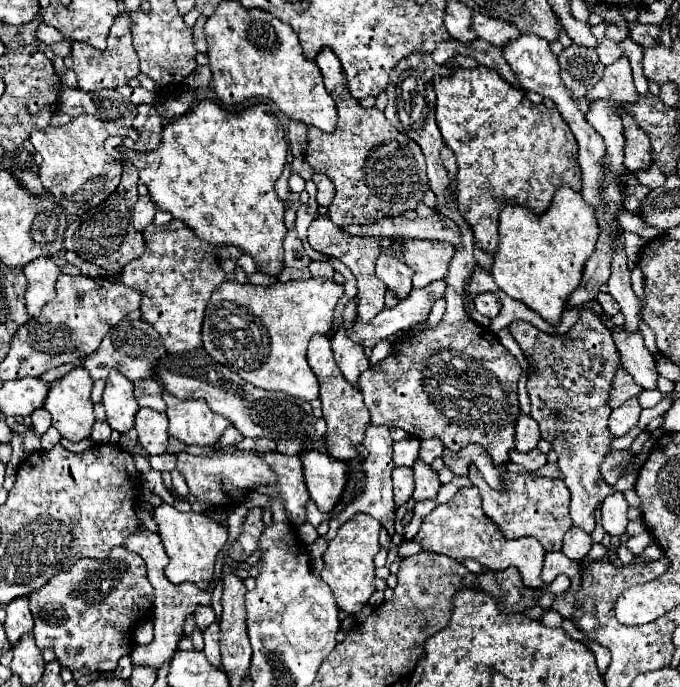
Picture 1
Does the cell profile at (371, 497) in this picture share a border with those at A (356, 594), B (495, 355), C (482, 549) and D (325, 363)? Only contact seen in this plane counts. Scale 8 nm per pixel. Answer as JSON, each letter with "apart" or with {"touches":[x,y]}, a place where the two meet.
{"A":{"touches":[350,517]},"B":{"touches":[380,424]},"C":"apart","D":{"touches":[365,432]}}

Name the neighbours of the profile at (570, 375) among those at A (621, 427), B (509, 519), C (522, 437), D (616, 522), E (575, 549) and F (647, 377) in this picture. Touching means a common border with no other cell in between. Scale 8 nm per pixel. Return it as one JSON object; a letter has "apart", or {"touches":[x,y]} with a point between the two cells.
{"A":{"touches":[607,424]},"B":{"touches":[569,502]},"C":{"touches":[538,425]},"D":{"touches":[607,496]},"E":{"touches":[582,530]},"F":{"touches":[616,347]}}

